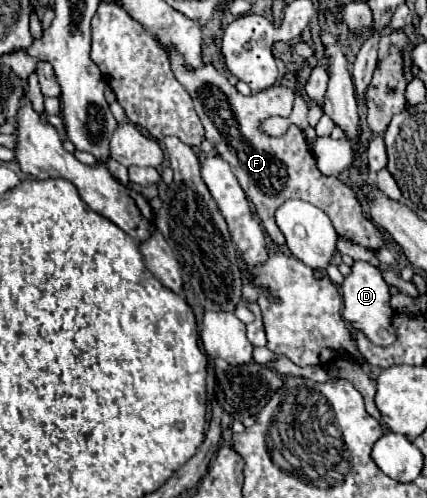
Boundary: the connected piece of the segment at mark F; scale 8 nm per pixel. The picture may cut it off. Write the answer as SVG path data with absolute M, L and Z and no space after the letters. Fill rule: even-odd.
M169 48L169 58L175 78L191 94L195 102L195 110L205 128L205 138L215 146L219 156L231 164L247 200L255 206L255 212L261 218L261 224L273 242L277 242L279 246L285 244L285 238L275 224L275 210L285 200L299 198L321 208L331 218L339 236L369 250L377 250L383 246L381 232L371 220L363 216L363 208L353 190L347 188L341 180L333 176L323 176L317 170L315 158L305 142L303 132L297 126L289 126L287 134L281 138L265 136L259 130L261 118L267 116L287 118L291 114L295 94L287 86L271 86L265 92L243 96L227 82L223 74L219 74L213 68L213 64L191 68L187 66L185 58L181 58L181 54L177 54L177 50L173 48Z

